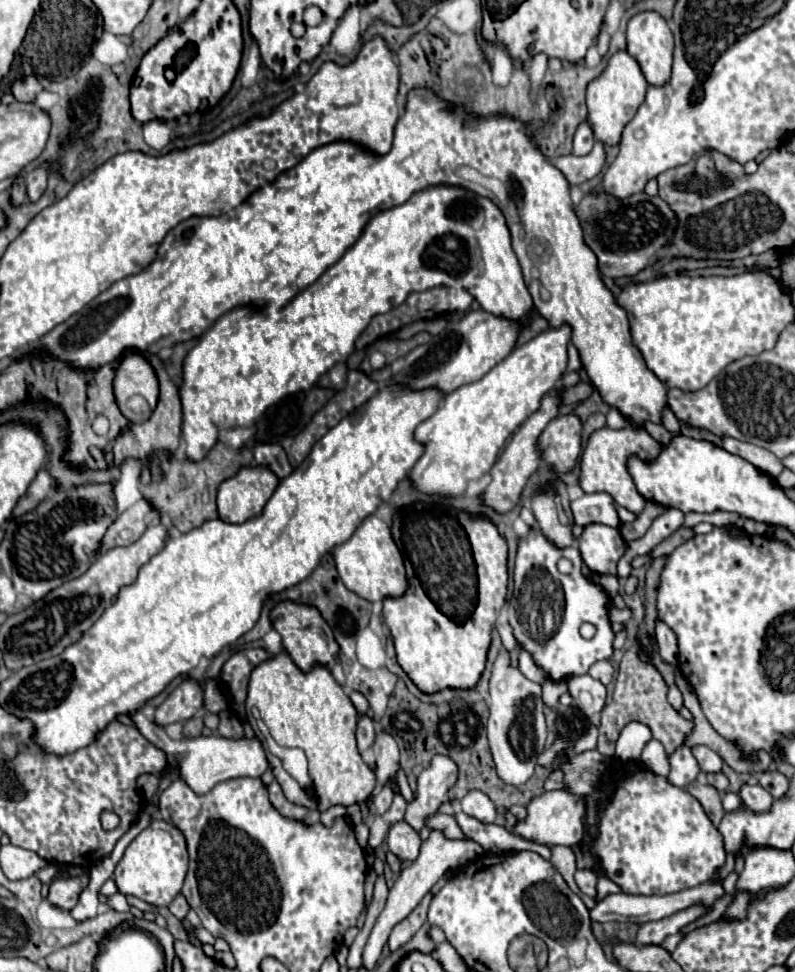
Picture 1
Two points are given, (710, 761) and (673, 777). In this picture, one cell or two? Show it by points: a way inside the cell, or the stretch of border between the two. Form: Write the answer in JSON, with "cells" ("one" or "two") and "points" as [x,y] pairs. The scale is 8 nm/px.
{"cells":"two","points":[[692,749],[691,752],[693,753],[694,759],[697,759],[701,775]]}

